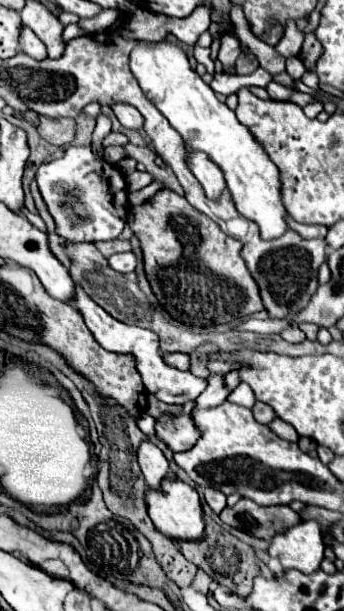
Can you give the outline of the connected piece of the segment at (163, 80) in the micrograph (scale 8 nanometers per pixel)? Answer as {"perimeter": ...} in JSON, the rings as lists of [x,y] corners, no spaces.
{"perimeter":[[[164,41],[162,43],[140,43],[130,55],[130,69],[132,69],[134,77],[138,79],[148,101],[154,103],[156,109],[166,119],[170,119],[172,127],[182,135],[186,145],[192,151],[206,153],[208,159],[212,159],[222,169],[236,211],[240,211],[240,215],[252,219],[258,225],[260,237],[268,241],[268,239],[278,239],[280,235],[284,235],[290,227],[286,221],[288,211],[286,211],[286,207],[282,203],[282,195],[280,195],[280,171],[278,171],[278,167],[272,163],[270,155],[264,151],[264,145],[258,143],[258,139],[252,135],[252,131],[248,131],[248,127],[244,127],[236,119],[236,113],[226,103],[220,103],[216,99],[212,87],[206,85],[200,79],[200,75],[190,67],[186,53],[180,47],[176,47],[174,43],[164,43]]]}

